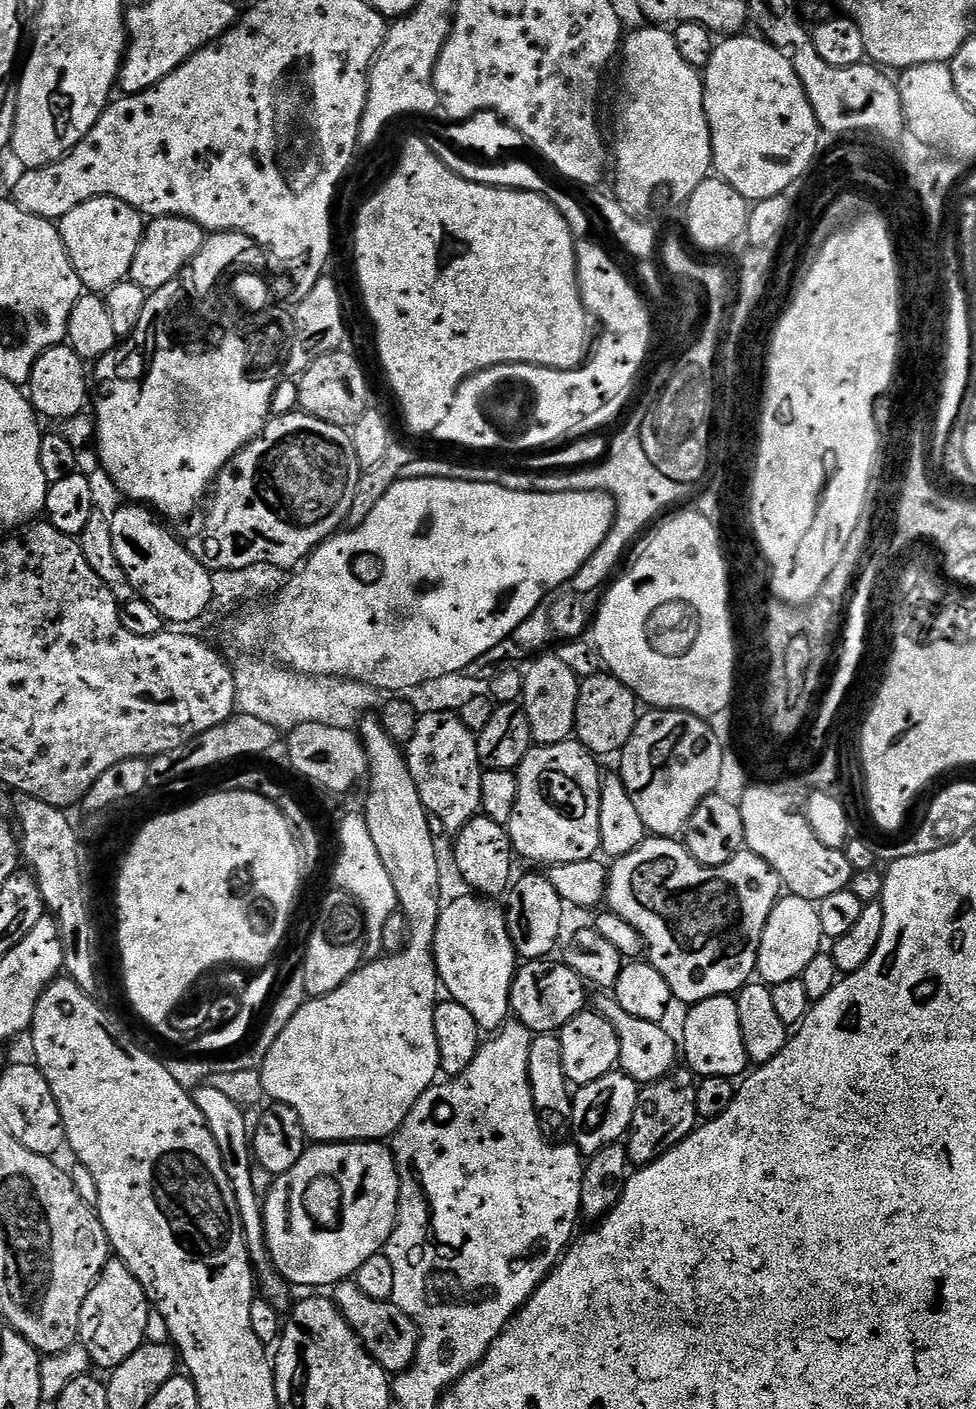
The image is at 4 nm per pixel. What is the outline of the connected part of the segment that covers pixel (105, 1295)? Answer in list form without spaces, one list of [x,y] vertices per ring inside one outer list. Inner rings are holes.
[[[119,1258],[109,1259],[108,1265],[94,1282],[90,1294],[86,1294],[86,1302],[82,1302],[80,1315],[78,1340],[89,1352],[97,1369],[116,1368],[126,1362],[126,1358],[130,1358],[134,1350],[146,1343],[144,1335],[149,1311],[148,1295],[138,1278],[134,1278],[132,1271]]]

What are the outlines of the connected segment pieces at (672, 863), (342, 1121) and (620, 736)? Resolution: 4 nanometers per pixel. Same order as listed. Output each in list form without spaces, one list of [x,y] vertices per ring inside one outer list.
[[[649,835],[630,854],[617,856],[611,861],[608,868],[608,895],[606,897],[606,904],[614,914],[618,914],[618,918],[625,919],[638,932],[640,939],[643,940],[643,947],[646,949],[647,963],[652,964],[654,970],[658,970],[658,974],[662,974],[662,978],[666,978],[666,986],[670,986],[673,997],[681,1005],[691,1006],[698,1002],[706,1002],[706,998],[733,995],[739,992],[745,984],[749,983],[757,975],[756,963],[758,962],[758,950],[762,942],[762,930],[766,930],[766,922],[770,918],[770,910],[774,910],[774,906],[780,901],[781,895],[782,885],[778,874],[765,860],[758,858],[758,854],[741,850],[736,853],[734,858],[730,858],[730,862],[726,862],[717,868],[707,868],[697,862],[686,851],[679,839]]]
[[[364,718],[360,720],[358,735],[368,755],[369,771],[366,777],[366,785],[368,784],[368,801],[364,804],[362,815],[366,826],[370,830],[370,838],[374,838],[374,846],[378,850],[378,858],[382,858],[382,866],[386,866],[386,874],[390,874],[390,882],[394,882],[399,911],[403,912],[404,917],[407,918],[410,925],[408,943],[398,952],[384,954],[379,958],[373,959],[371,962],[365,963],[347,982],[342,986],[338,986],[338,990],[334,990],[325,996],[310,998],[304,1003],[302,1010],[298,1010],[298,1014],[294,1014],[294,1018],[290,1018],[286,1030],[282,1030],[282,1034],[278,1037],[278,1042],[274,1042],[274,1046],[270,1046],[270,1054],[266,1054],[264,1065],[259,1068],[265,1097],[267,1097],[269,1101],[285,1104],[293,1108],[302,1122],[305,1137],[307,1137],[309,1141],[322,1144],[384,1142],[387,1141],[387,1136],[388,1139],[395,1137],[400,1127],[406,1122],[410,1110],[418,1102],[418,1098],[422,1098],[422,1094],[426,1094],[426,1090],[437,1083],[438,1077],[441,1075],[438,1038],[434,1038],[434,1010],[438,1003],[438,997],[442,992],[440,976],[436,972],[435,958],[433,956],[435,932],[436,927],[439,926],[441,911],[439,904],[440,872],[438,868],[438,858],[436,857],[438,840],[437,837],[432,835],[432,831],[430,830],[428,811],[424,809],[422,798],[418,798],[418,786],[414,786],[414,778],[410,778],[408,758],[402,751],[401,745],[395,744],[395,742],[392,741],[390,734],[386,734],[386,730],[381,726],[379,719],[376,718]]]
[[[601,670],[598,674],[581,680],[576,707],[575,739],[597,758],[612,755],[615,757],[623,752],[626,742],[630,742],[630,734],[634,734],[638,719],[636,707],[636,695],[607,670]]]

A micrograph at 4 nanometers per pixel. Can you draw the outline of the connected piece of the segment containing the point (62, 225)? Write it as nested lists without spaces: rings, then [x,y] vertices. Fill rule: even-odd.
[[[96,196],[92,200],[82,202],[74,210],[70,210],[70,214],[59,220],[58,227],[62,234],[62,242],[70,254],[70,262],[78,274],[81,285],[89,293],[107,294],[114,285],[129,279],[131,263],[134,262],[138,246],[143,241],[145,225],[145,217],[139,210],[113,196]]]

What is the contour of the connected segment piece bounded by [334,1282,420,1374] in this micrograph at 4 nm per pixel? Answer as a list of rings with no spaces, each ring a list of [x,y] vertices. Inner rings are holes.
[[[354,1282],[335,1285],[335,1292],[335,1304],[373,1359],[389,1374],[408,1371],[416,1358],[416,1347],[420,1341],[420,1331],[414,1326],[412,1319],[402,1310],[398,1310],[396,1304],[366,1298],[366,1294],[362,1294],[362,1290]]]

